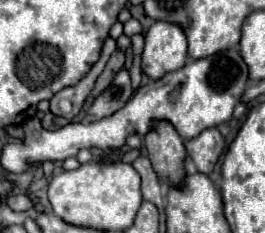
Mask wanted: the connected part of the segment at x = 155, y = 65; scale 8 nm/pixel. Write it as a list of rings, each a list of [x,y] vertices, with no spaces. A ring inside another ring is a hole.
[[[156,21],[146,33],[146,45],[142,51],[142,73],[150,79],[160,79],[164,73],[182,69],[188,63],[186,35],[172,23]]]

